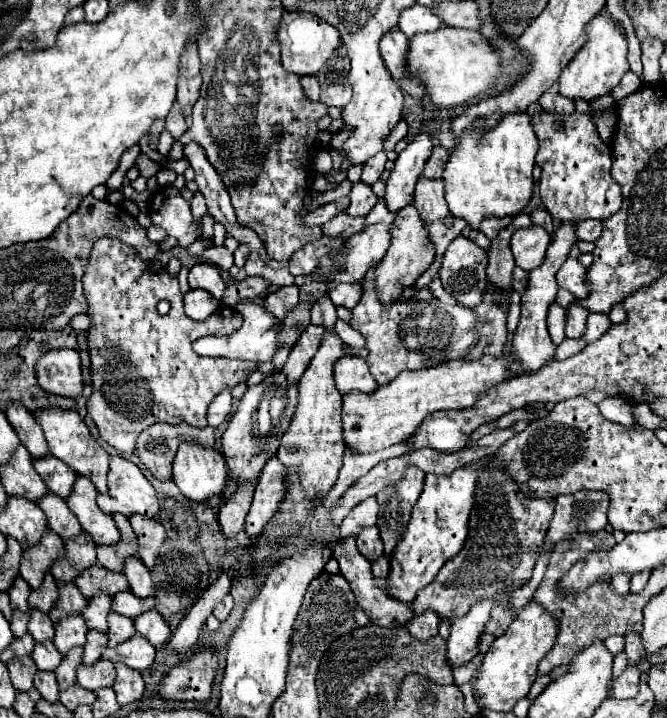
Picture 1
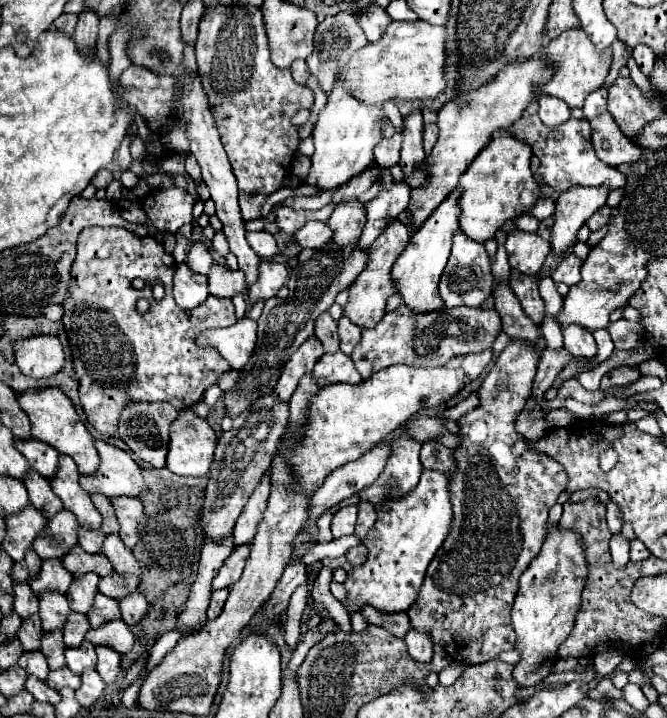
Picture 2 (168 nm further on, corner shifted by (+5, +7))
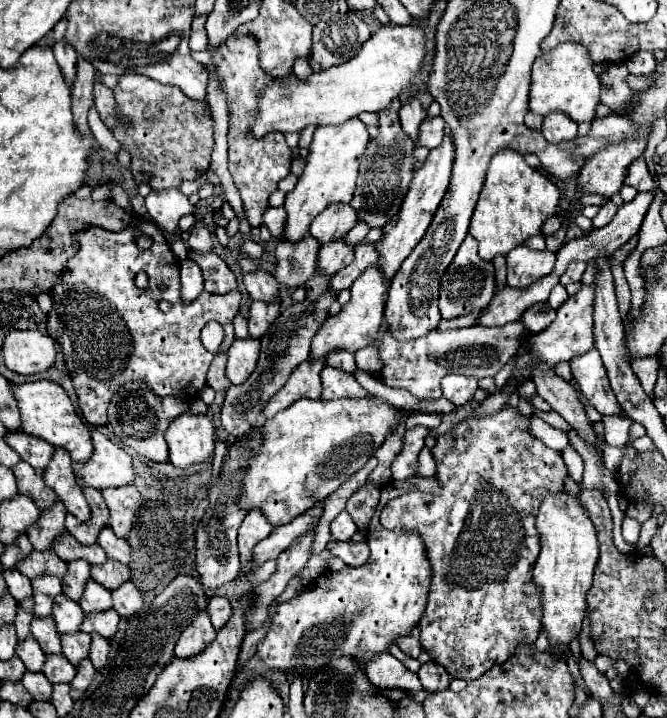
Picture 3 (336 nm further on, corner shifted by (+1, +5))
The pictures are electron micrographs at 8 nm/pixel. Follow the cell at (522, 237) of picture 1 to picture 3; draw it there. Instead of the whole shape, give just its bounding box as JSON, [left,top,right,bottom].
[506,245,556,287]

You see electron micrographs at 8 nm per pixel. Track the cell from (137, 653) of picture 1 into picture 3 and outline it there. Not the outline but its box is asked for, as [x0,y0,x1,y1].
[80,609,120,639]

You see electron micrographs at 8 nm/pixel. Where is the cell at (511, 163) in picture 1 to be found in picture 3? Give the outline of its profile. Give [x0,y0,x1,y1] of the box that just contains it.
[470,151,558,261]

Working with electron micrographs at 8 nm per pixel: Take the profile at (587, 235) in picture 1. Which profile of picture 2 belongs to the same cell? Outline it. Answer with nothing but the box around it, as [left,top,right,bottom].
[586,205,610,231]

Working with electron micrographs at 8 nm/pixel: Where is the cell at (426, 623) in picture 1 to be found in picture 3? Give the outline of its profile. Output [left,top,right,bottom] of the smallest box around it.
[418,661,450,691]

